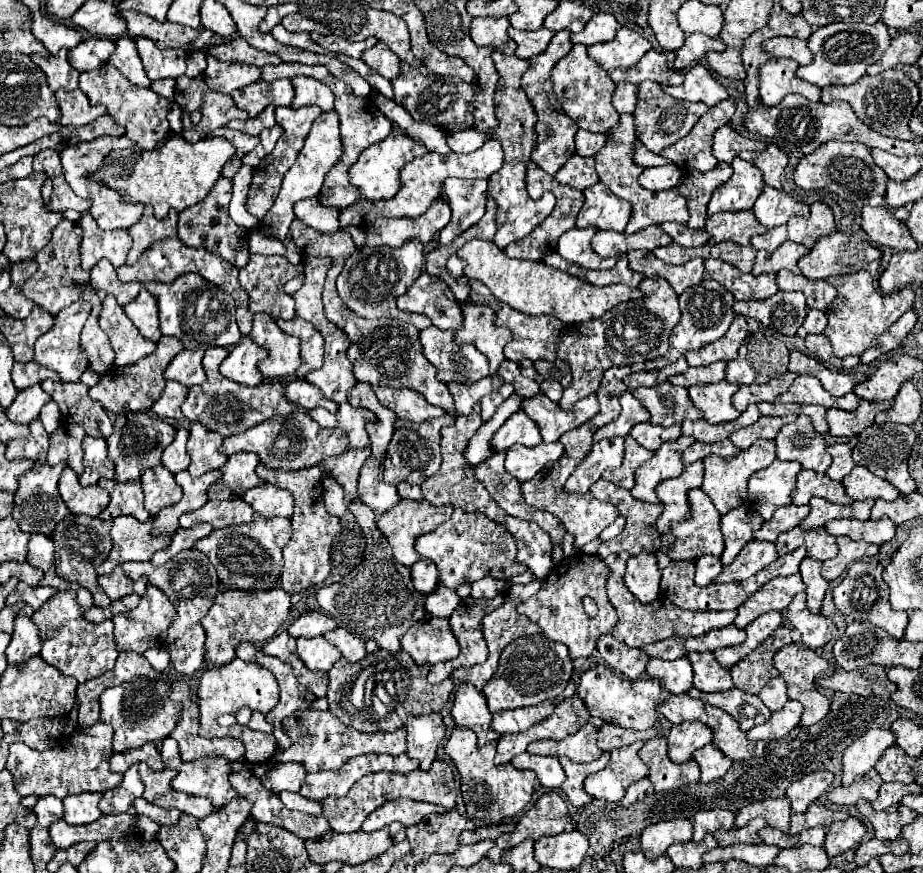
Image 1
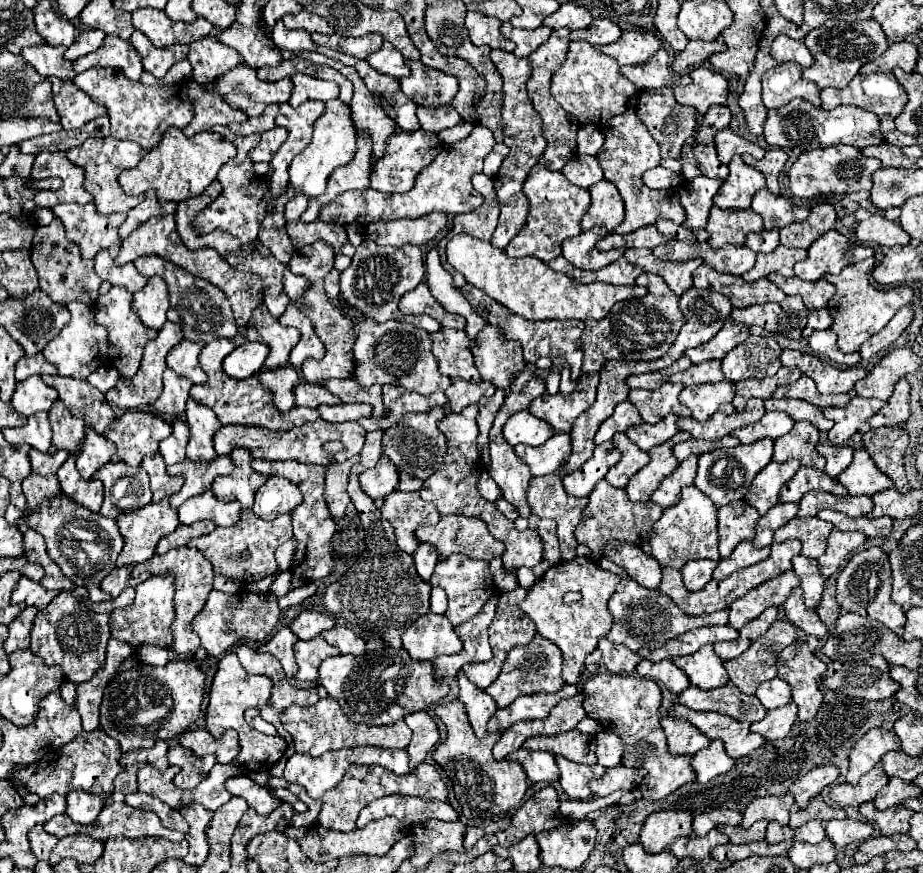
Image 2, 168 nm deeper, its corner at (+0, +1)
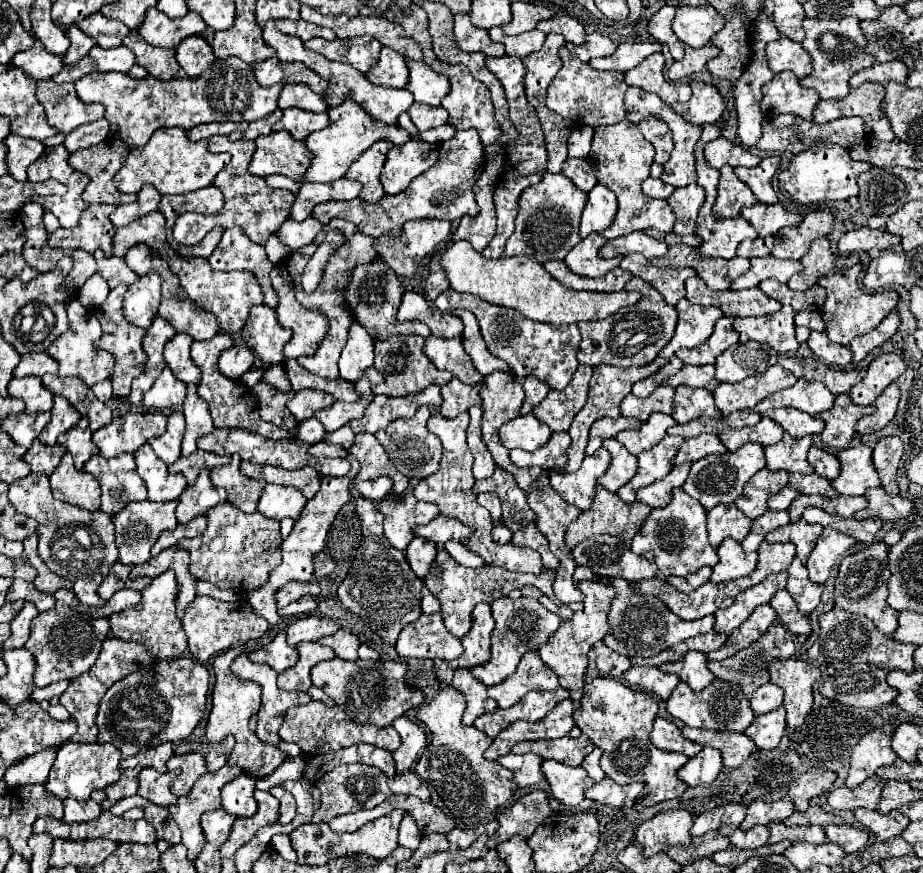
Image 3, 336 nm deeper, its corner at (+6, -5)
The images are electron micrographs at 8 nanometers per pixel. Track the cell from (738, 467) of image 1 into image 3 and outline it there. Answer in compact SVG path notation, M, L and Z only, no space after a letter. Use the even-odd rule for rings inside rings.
M749 442L749 444L745 444L745 448L739 448L737 452L711 454L711 456L707 456L707 458L703 458L703 460L693 462L691 472L689 472L689 478L687 478L687 482L683 484L683 490L685 490L689 496L693 496L695 500L699 500L699 502L705 506L705 510L711 510L711 508L715 508L717 504L735 502L735 500L741 496L745 482L747 482L755 472L759 472L763 466L765 466L763 446L761 446L761 444L755 444L755 442Z

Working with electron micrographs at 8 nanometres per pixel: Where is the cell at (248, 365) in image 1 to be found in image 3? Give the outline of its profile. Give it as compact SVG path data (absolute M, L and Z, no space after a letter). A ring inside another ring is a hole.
M233 346L219 356L219 370L231 380L239 380L245 372L253 368L253 352L247 346Z

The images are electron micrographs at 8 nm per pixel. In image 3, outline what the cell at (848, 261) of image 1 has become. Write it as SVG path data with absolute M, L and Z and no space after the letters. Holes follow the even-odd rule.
M819 238L811 244L811 250L801 258L803 272L791 276L787 286L791 290L807 290L813 284L817 284L821 276L835 272L835 262L837 262L837 256L831 252L829 240Z

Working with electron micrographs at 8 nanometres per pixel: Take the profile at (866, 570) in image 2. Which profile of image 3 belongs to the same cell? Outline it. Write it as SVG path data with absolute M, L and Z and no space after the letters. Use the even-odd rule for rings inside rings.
M883 542L871 544L869 548L847 556L841 562L839 574L835 578L835 606L853 614L867 616L883 634L893 634L897 628L897 612L889 608L885 602L887 598L887 580L889 580L889 566L887 566L887 552L889 548Z

